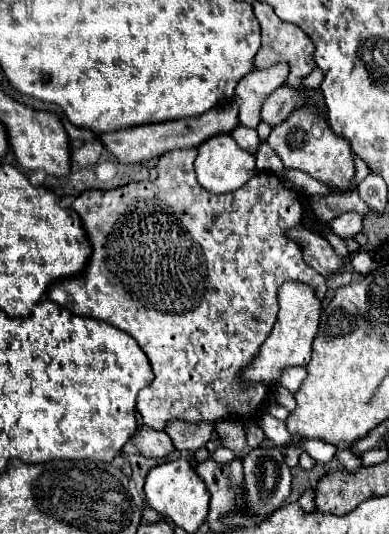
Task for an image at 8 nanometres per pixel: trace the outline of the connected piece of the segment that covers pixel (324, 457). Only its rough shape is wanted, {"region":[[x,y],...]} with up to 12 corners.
{"region":[[308,439],[302,445],[318,463],[328,463],[336,455],[336,445],[322,439]]}

